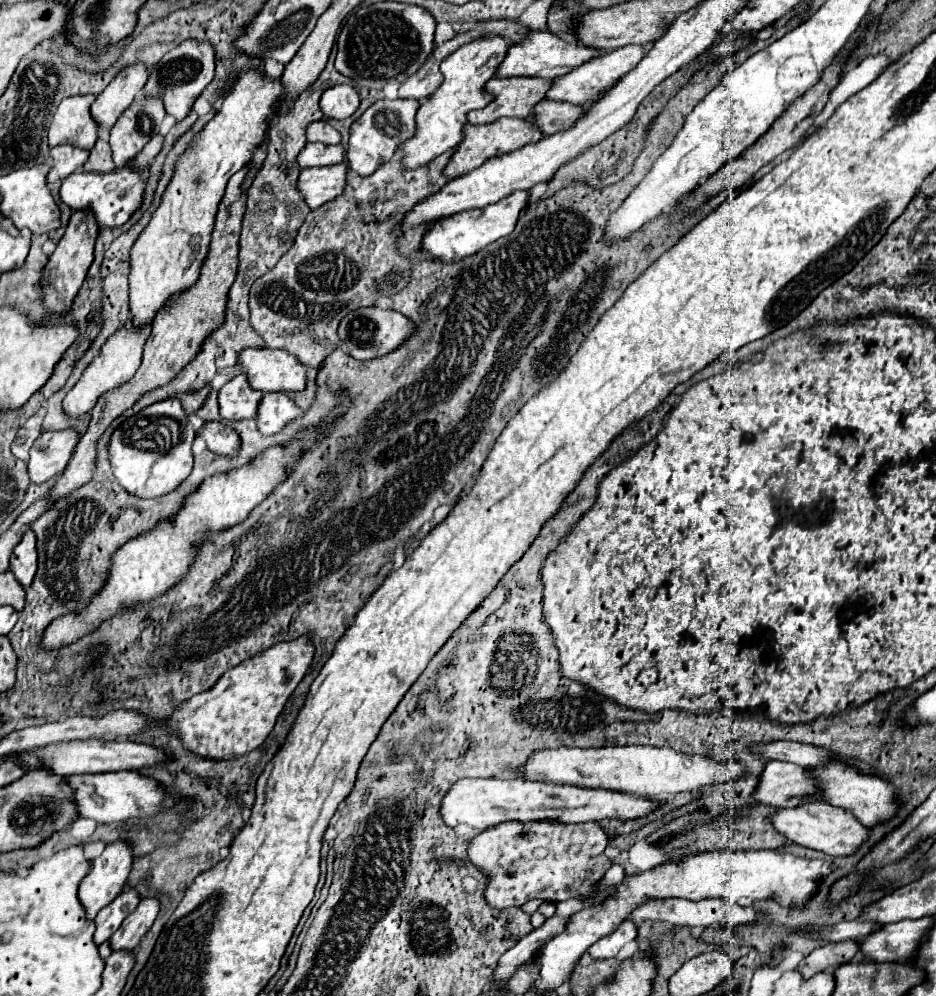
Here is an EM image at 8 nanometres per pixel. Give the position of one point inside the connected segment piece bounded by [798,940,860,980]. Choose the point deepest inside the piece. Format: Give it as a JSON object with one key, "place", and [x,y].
{"place":[830,955]}

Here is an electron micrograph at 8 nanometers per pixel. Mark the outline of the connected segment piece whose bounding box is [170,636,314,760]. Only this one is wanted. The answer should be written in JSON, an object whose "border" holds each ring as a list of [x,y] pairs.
{"border":[[[308,636],[286,644],[276,644],[266,652],[228,670],[214,688],[192,696],[172,716],[170,724],[178,730],[186,748],[198,756],[224,760],[256,750],[272,732],[286,700],[312,664],[314,646]]]}

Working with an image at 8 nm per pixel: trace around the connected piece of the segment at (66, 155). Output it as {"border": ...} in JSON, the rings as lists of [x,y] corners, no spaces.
{"border":[[[64,144],[64,146],[54,146],[50,150],[50,156],[52,156],[52,170],[48,174],[48,182],[56,182],[80,170],[88,160],[88,150]]]}

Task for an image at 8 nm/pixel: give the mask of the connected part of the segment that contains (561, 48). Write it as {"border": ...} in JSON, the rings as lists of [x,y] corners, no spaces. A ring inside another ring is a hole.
{"border":[[[530,32],[522,44],[514,44],[510,46],[504,62],[500,64],[500,68],[496,70],[498,78],[512,78],[512,76],[538,76],[538,78],[560,78],[568,72],[572,72],[574,68],[578,68],[580,64],[586,64],[588,60],[602,56],[604,50],[596,50],[596,48],[588,48],[582,46],[578,42],[566,42],[560,36],[552,34],[552,32]]]}

